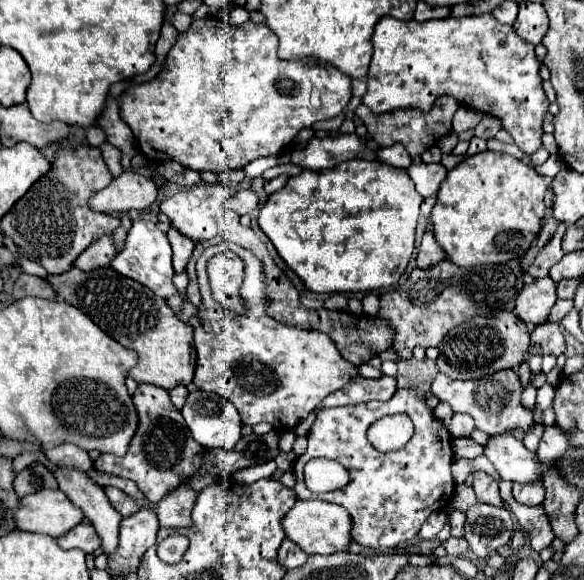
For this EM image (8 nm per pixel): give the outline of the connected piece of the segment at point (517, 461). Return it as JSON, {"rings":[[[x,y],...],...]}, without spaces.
{"rings":[[[510,433],[492,435],[484,445],[484,455],[490,459],[502,479],[512,483],[536,481],[548,467],[538,465],[536,453],[528,451],[520,439]]]}

